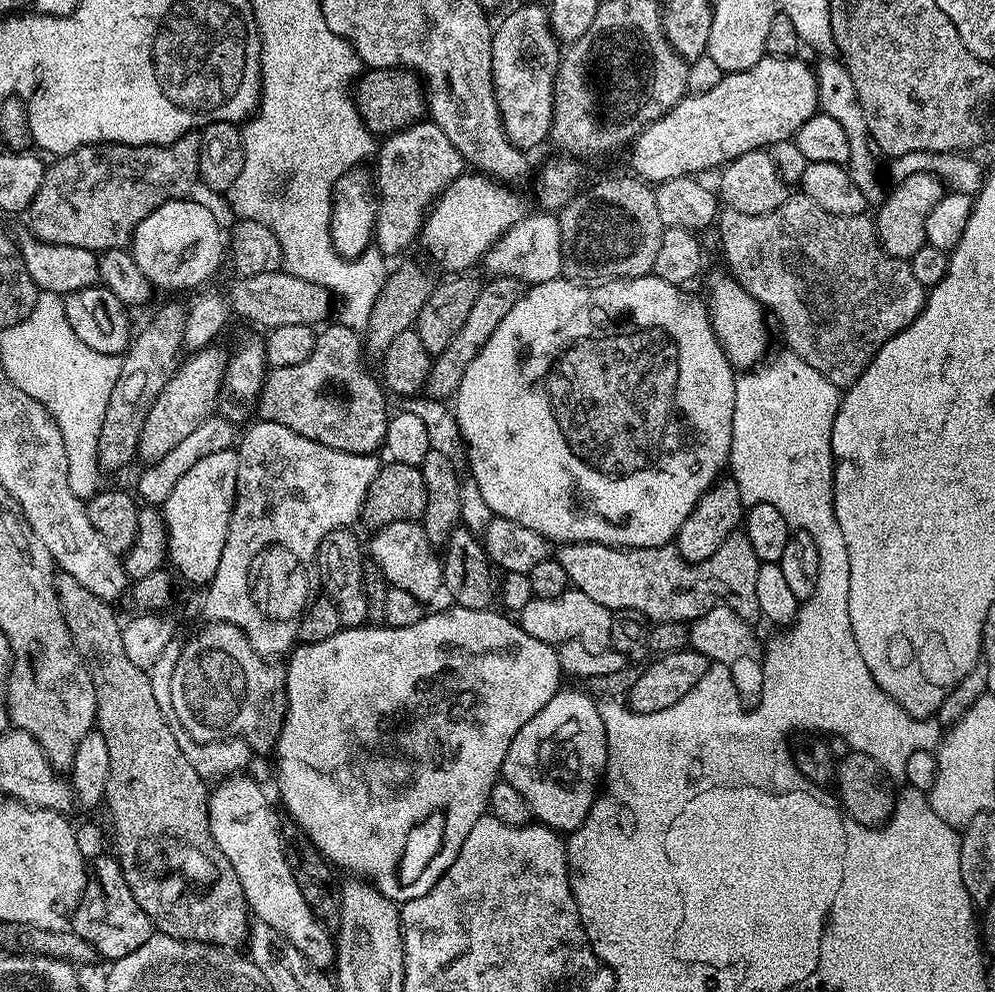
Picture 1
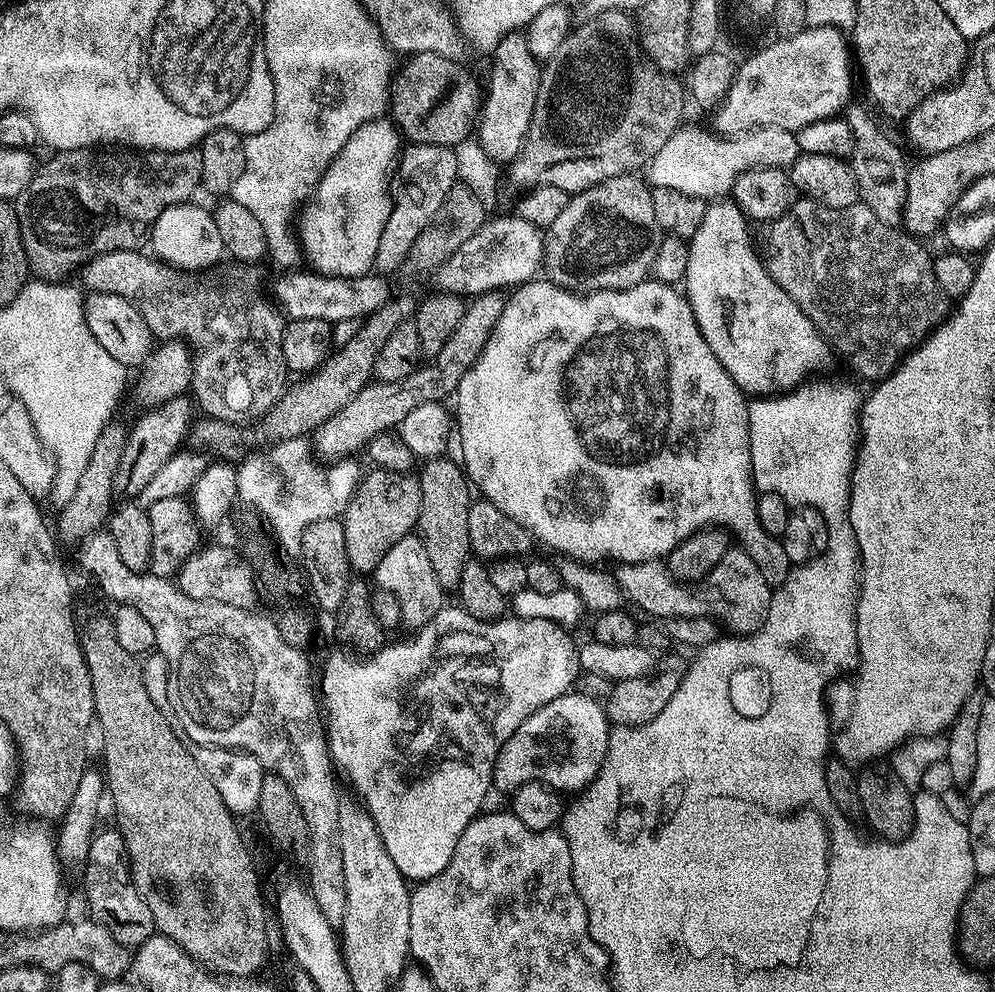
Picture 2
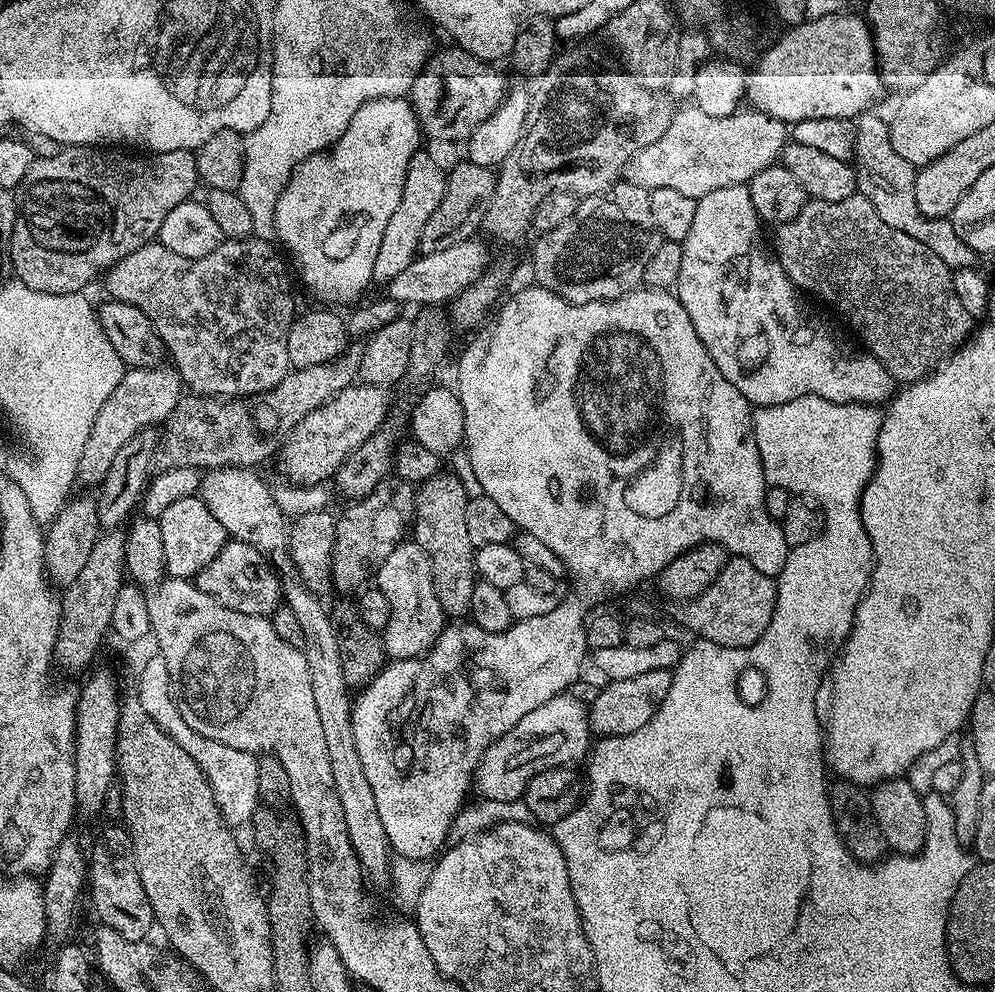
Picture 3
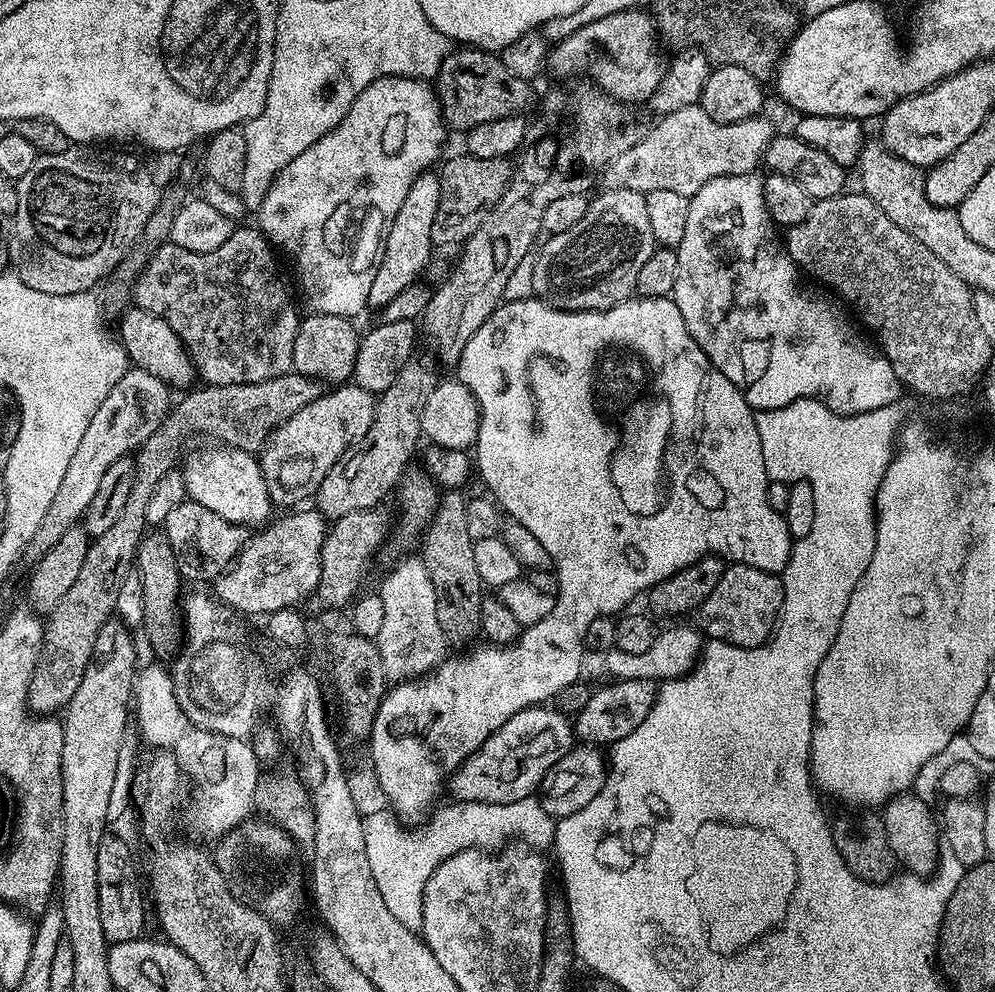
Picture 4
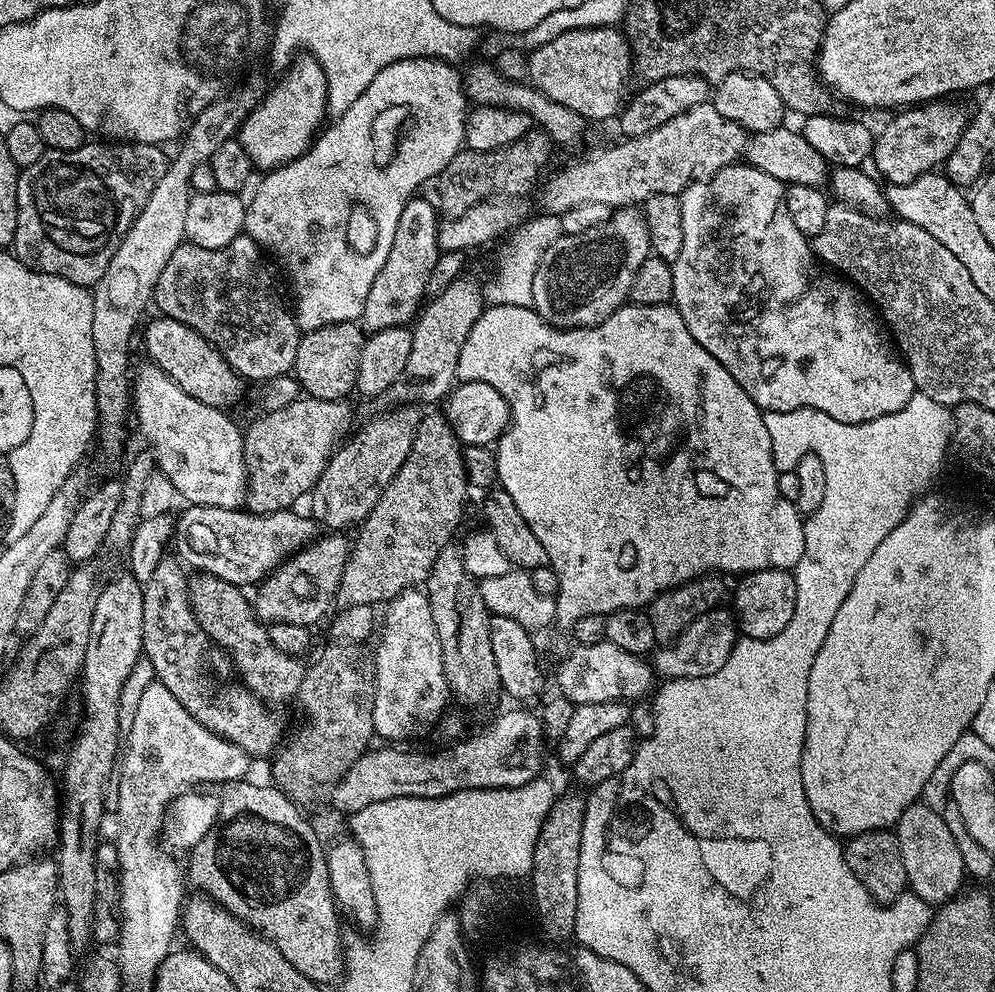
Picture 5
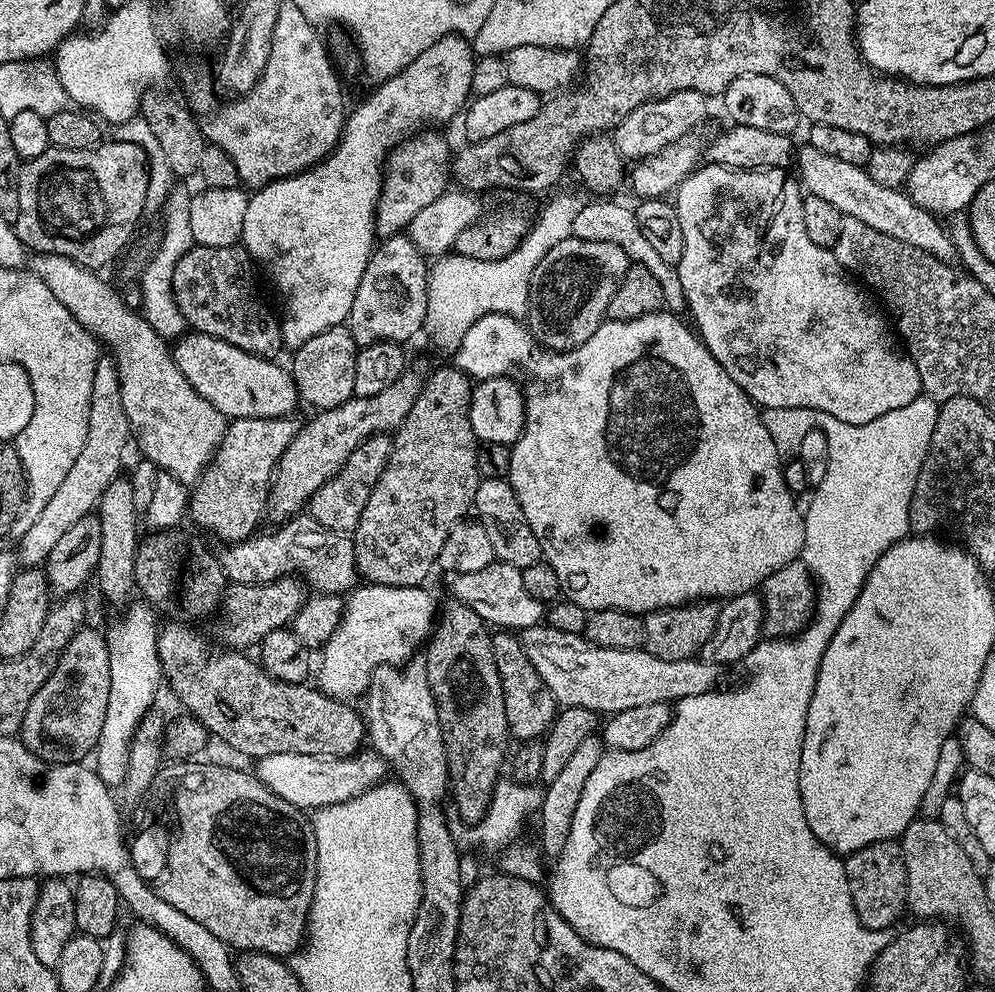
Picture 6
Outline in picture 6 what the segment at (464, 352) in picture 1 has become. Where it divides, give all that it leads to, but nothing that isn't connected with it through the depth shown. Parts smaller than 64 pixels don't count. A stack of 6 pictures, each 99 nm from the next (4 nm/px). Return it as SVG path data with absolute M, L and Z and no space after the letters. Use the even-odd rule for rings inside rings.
M242 418L231 421L225 427L224 437L211 464L205 468L199 480L191 489L188 498L187 515L200 528L205 528L212 536L224 540L225 545L236 544L240 540L247 540L257 531L256 526L260 519L263 521L268 507L268 493L272 486L274 469L284 457L284 451L290 446L290 442L296 436L298 424L295 419L281 418Z

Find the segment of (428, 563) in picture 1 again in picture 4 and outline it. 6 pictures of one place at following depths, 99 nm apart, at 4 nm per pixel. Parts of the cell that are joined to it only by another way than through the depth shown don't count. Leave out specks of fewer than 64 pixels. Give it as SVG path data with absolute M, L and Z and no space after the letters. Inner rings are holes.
M423 559L404 560L378 588L384 611L382 630L374 637L376 648L382 658L385 677L392 676L396 682L412 682L429 675L446 659L444 651L450 648L438 626L436 591L434 582L426 570Z

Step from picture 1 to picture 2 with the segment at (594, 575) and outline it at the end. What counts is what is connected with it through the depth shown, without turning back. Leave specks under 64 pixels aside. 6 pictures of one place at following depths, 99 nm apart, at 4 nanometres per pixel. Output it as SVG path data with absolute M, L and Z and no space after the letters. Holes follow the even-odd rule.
M733 546L728 549L722 562L706 574L706 578L694 581L693 584L685 584L684 581L674 578L670 574L667 563L660 560L647 560L637 564L622 564L615 569L614 577L620 585L621 592L624 593L627 603L637 604L644 612L649 612L649 617L665 620L666 618L698 618L699 616L711 616L717 621L729 624L733 628L733 633L740 636L749 636L751 632L757 632L764 627L766 618L770 614L770 602L774 589L762 578L762 570L754 566L754 558L740 546Z

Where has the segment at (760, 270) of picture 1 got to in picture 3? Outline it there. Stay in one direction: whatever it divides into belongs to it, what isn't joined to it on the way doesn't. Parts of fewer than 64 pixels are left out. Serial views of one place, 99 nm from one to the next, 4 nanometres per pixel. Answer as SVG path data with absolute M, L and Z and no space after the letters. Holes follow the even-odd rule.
M857 194L850 198L842 198L842 202L809 199L802 206L802 210L798 210L798 214L794 218L790 218L790 222L779 225L775 232L775 255L792 283L805 293L813 292L818 299L825 300L828 304L836 304L837 310L848 319L849 326L860 335L859 343L871 352L878 362L882 362L882 366L891 374L893 381L906 385L922 379L940 363L945 353L955 349L971 337L974 331L974 318L968 313L966 306L962 306L962 302L958 302L958 294L954 294L953 269L948 268L946 262L942 262L942 258L938 258L938 254L934 254L934 250L922 246L922 242L918 242L918 238L910 238L910 234L902 234L902 230L894 230L894 226L886 226L886 222L882 222L882 218L878 218L874 206L870 206L866 197Z

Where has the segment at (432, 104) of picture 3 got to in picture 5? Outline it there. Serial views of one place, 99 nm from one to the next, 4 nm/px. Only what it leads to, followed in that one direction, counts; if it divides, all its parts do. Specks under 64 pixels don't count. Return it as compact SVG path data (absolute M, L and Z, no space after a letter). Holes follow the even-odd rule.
M495 63L471 64L467 65L467 67L469 66L468 72L466 68L462 79L464 94L473 105L481 108L505 108L515 112L525 112L531 118L533 125L545 133L553 145L579 142L580 127L585 127L586 124L584 117L574 114L574 110L566 110L566 106L562 106L562 102L554 102L550 98L546 98L546 94L542 94L527 82L502 78L502 74L498 74Z

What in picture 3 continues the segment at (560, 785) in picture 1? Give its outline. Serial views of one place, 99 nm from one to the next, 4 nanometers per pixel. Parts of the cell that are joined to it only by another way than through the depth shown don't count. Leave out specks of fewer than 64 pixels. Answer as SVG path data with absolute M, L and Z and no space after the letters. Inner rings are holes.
M567 694L550 698L550 702L538 706L538 710L530 710L530 714L526 714L518 726L499 736L488 747L476 770L475 791L483 799L494 802L521 799L530 778L551 772L553 768L576 766L572 764L578 763L580 759L583 761L589 755L593 740L594 733L585 705Z

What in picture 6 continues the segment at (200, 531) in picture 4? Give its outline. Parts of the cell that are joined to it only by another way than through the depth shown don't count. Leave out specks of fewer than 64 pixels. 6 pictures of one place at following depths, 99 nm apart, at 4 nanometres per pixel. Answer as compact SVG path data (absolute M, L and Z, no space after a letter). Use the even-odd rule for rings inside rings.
M297 514L292 519L283 521L279 526L273 528L276 529L266 533L265 536L256 534L247 540L229 544L223 549L224 553L219 553L219 566L232 584L273 584L284 577L296 577L303 581L313 593L326 596L347 594L357 587L356 546L351 535L327 532L320 527L318 521L313 520L308 514Z

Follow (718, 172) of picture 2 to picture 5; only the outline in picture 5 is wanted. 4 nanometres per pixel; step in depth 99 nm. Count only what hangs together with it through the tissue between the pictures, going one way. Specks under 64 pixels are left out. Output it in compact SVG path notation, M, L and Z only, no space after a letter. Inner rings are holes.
M711 102L699 104L672 118L650 134L621 139L621 144L592 156L589 160L580 160L570 168L558 173L544 188L540 204L549 216L559 216L574 206L586 202L602 202L610 210L625 206L643 205L646 198L654 194L679 194L701 174L711 174L722 170L728 164L737 163L746 147L746 133L743 128L722 118Z

